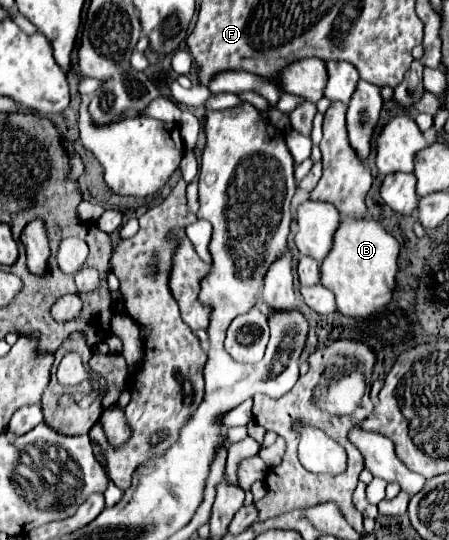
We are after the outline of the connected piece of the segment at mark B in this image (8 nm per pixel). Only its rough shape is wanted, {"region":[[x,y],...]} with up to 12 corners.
{"region":[[342,220],[320,266],[338,312],[392,302],[400,242],[376,220]]}

